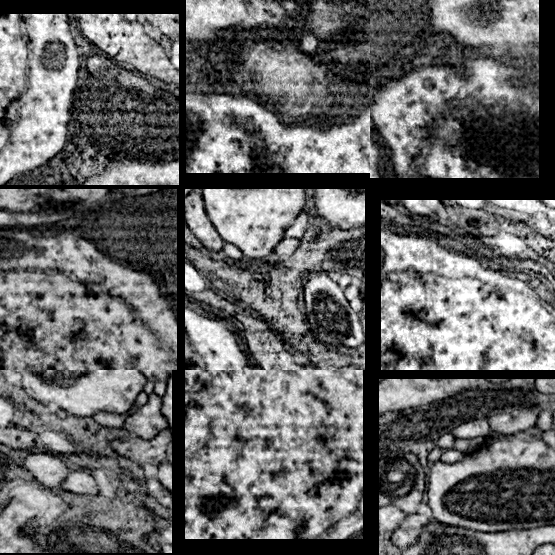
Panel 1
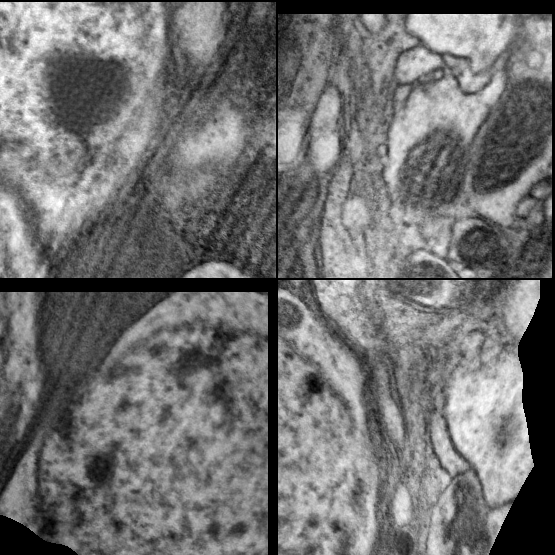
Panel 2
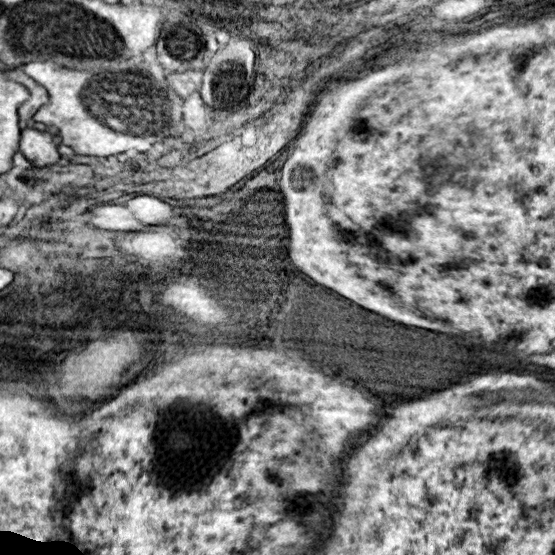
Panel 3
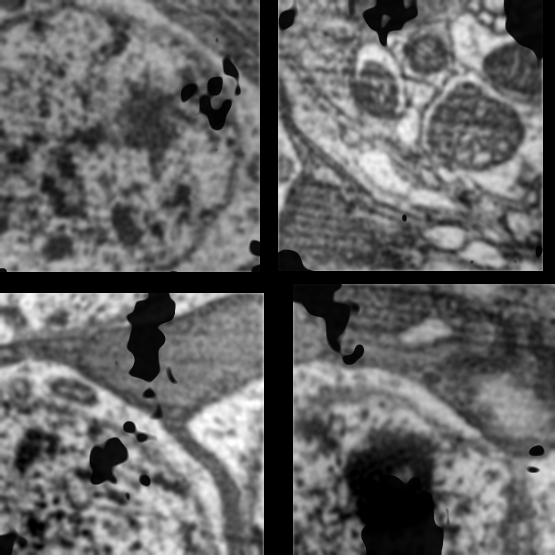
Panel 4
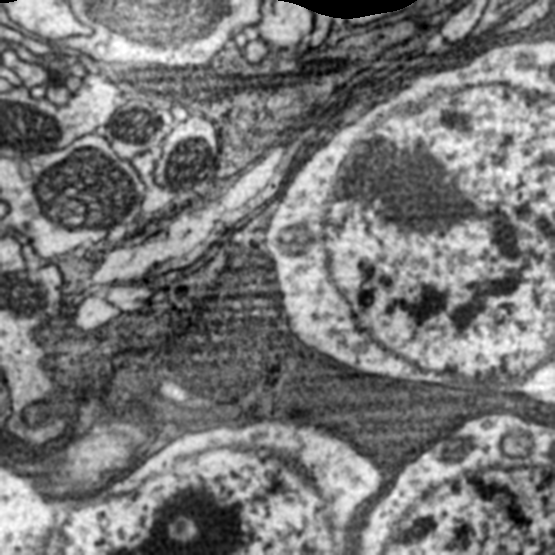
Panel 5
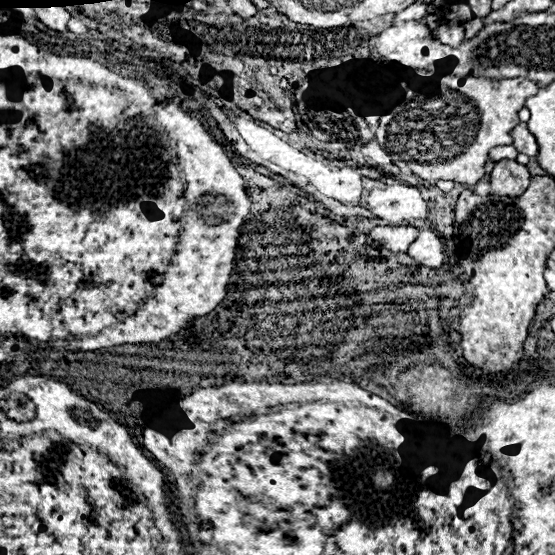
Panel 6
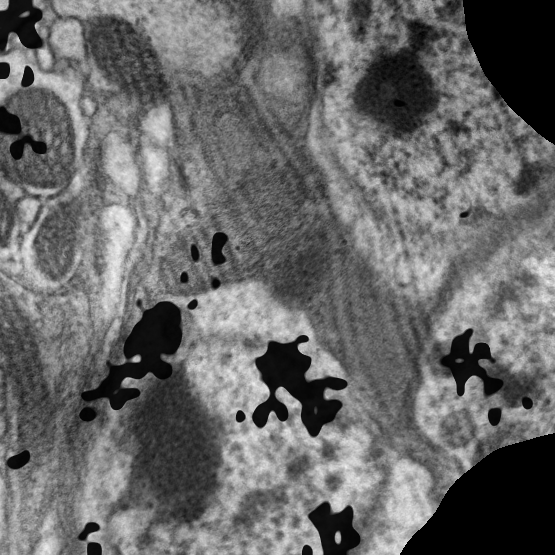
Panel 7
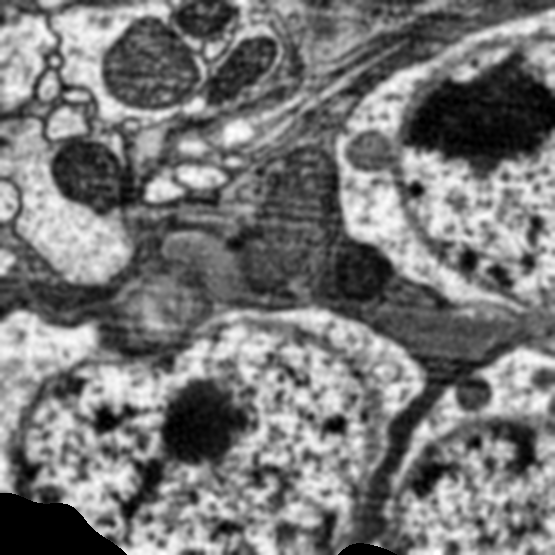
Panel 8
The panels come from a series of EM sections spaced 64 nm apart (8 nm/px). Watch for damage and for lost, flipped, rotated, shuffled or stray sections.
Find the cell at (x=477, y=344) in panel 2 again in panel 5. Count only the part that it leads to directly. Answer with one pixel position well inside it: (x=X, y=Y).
(x=254, y=52)

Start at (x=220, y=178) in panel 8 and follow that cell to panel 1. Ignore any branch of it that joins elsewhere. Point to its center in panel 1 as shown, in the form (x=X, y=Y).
(x=49, y=469)

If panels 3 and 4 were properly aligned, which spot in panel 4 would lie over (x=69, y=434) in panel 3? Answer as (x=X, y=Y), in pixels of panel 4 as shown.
(x=523, y=476)

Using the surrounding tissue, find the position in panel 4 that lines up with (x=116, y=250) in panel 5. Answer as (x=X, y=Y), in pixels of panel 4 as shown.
(x=444, y=189)

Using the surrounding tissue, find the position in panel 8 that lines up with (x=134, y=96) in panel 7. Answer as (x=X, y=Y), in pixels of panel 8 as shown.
(x=126, y=172)

